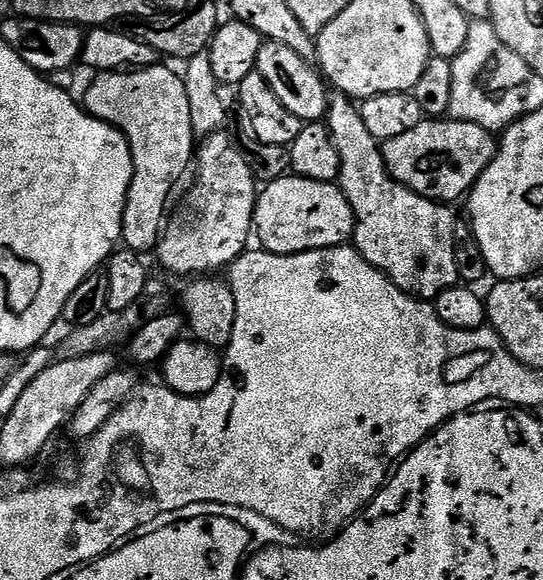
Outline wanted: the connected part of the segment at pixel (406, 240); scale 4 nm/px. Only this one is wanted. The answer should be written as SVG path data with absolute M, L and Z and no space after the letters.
M335 93L328 98L325 122L341 157L337 182L355 214L355 250L397 289L420 301L435 301L460 282L452 208L413 193L387 172L380 140L369 133L359 107L348 96Z

